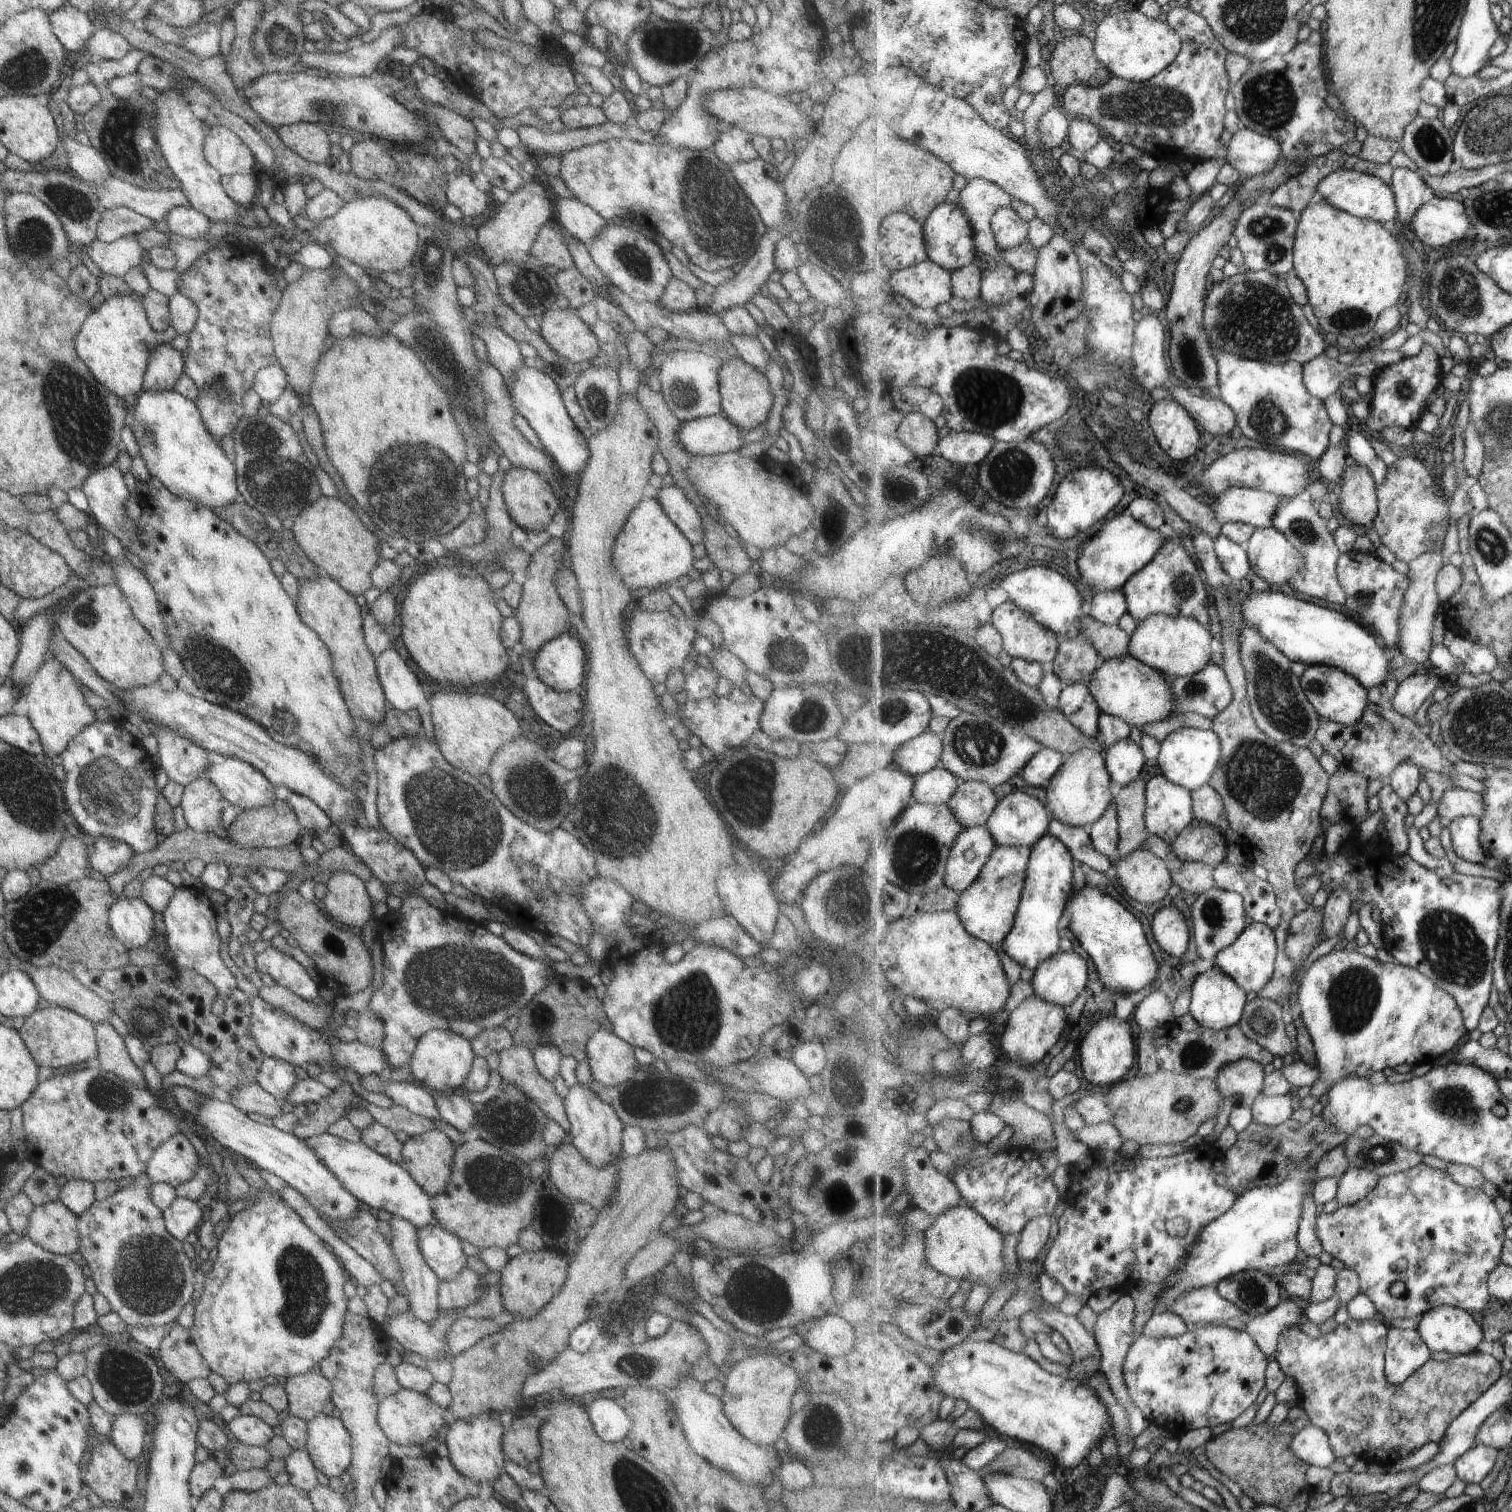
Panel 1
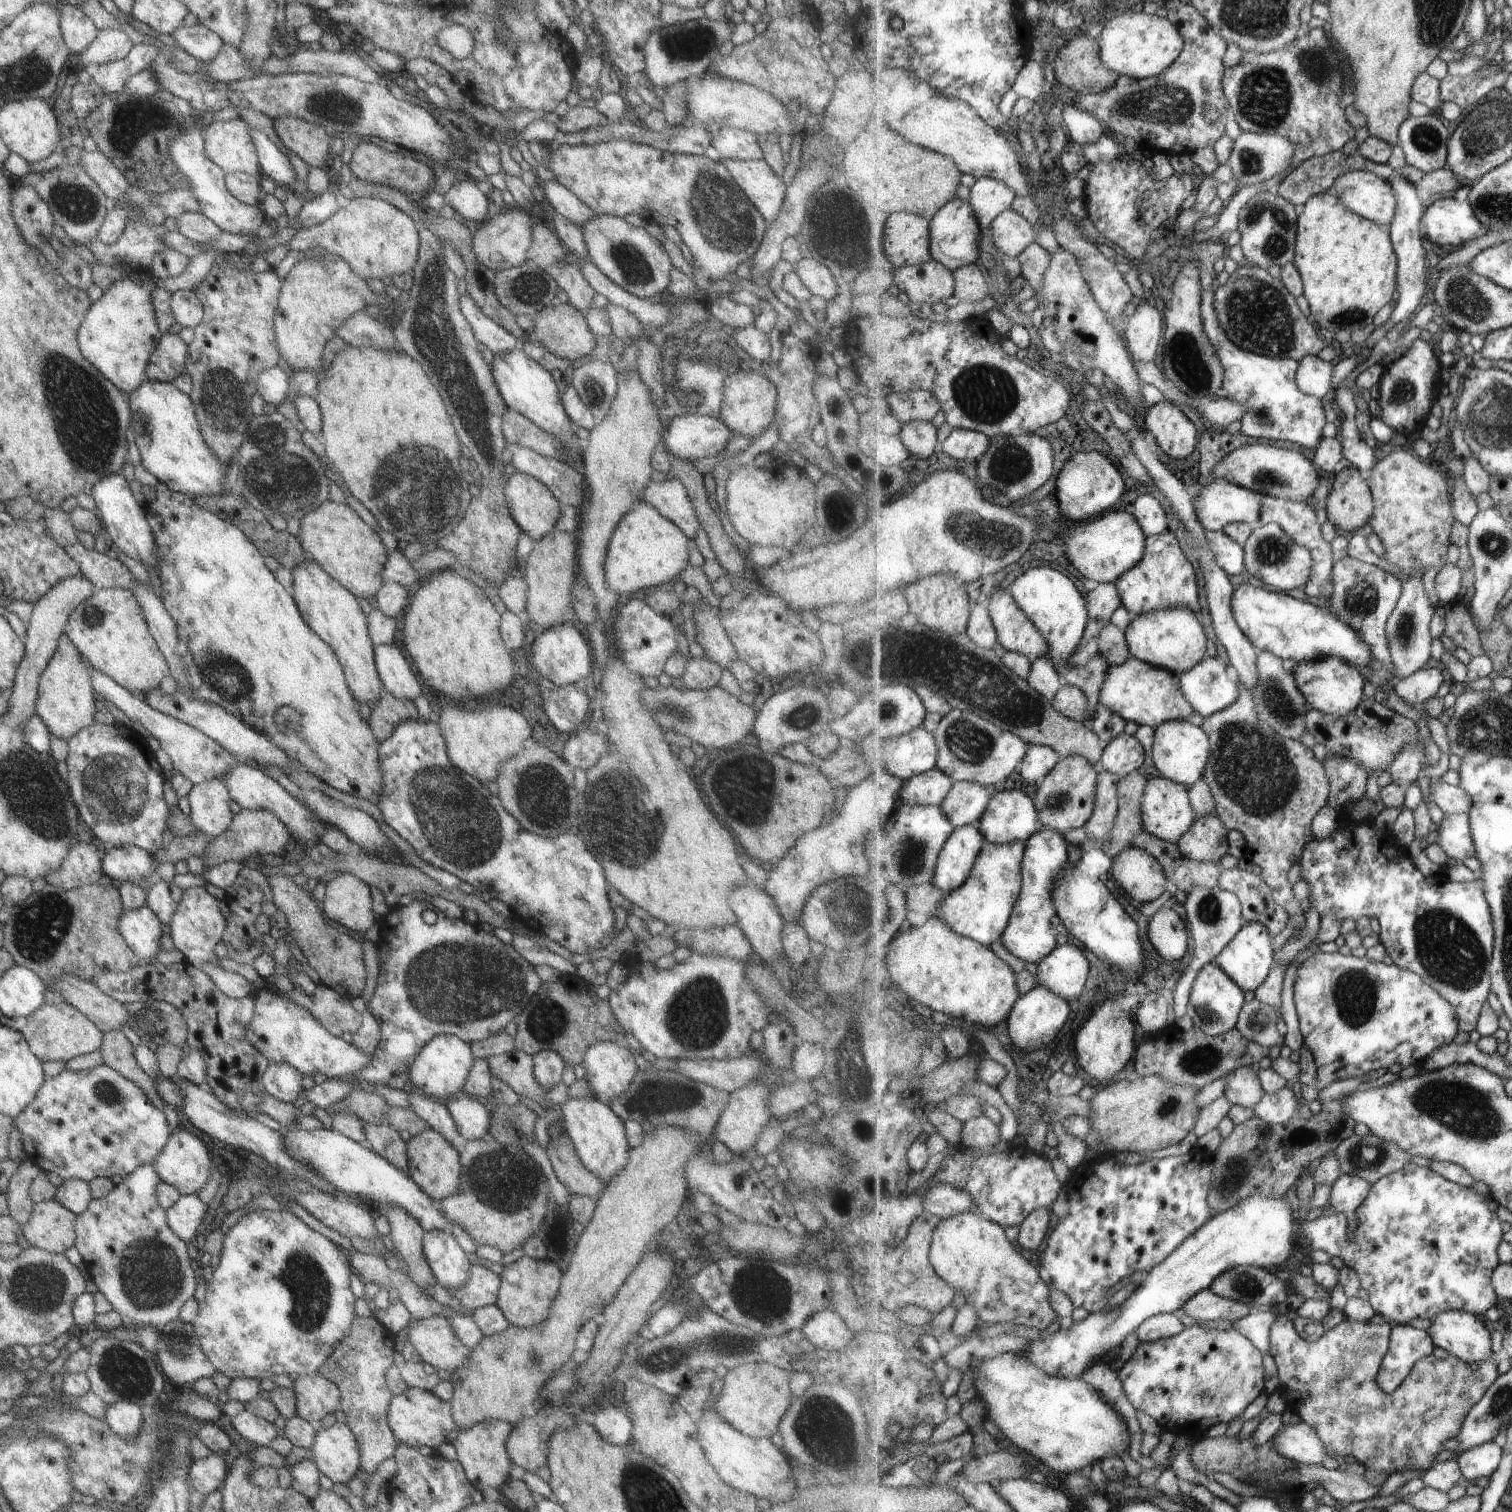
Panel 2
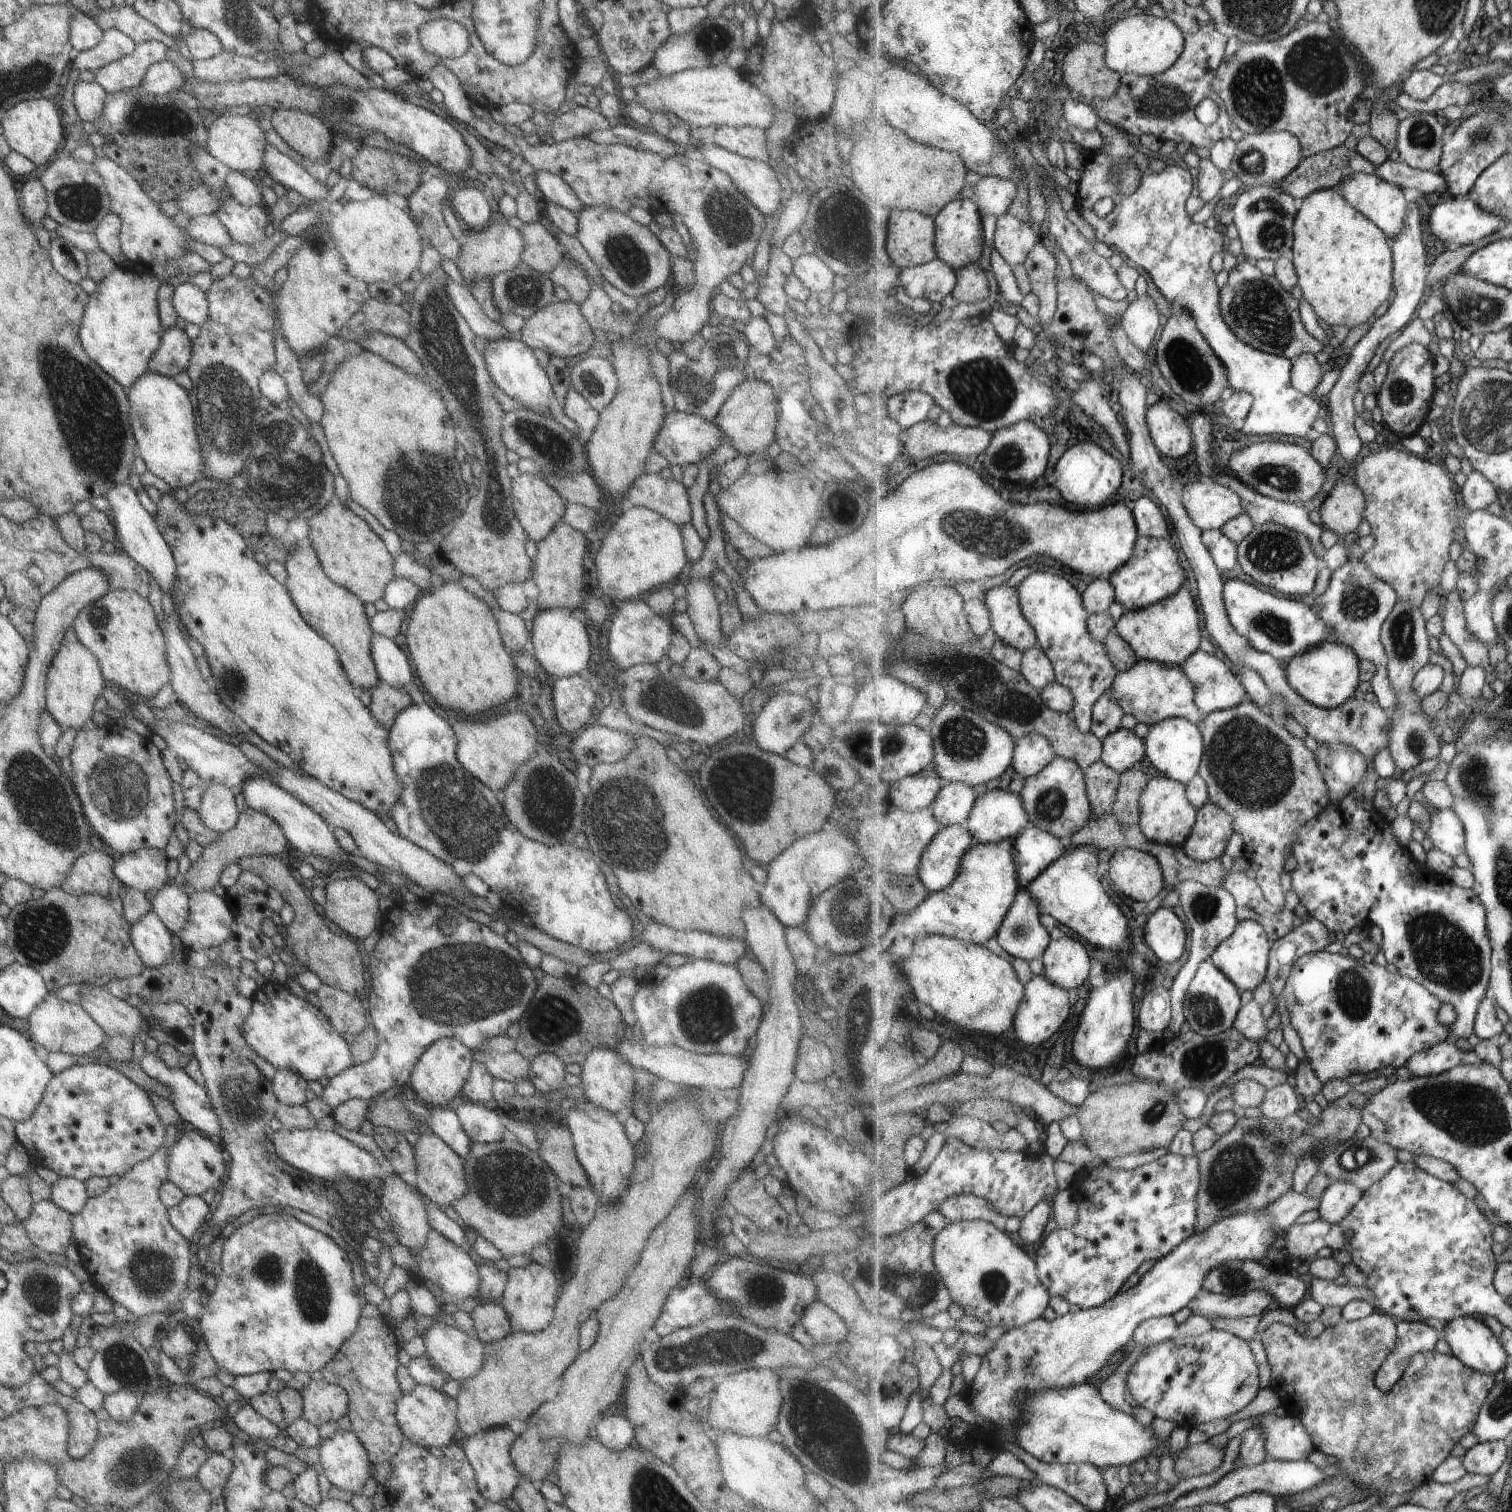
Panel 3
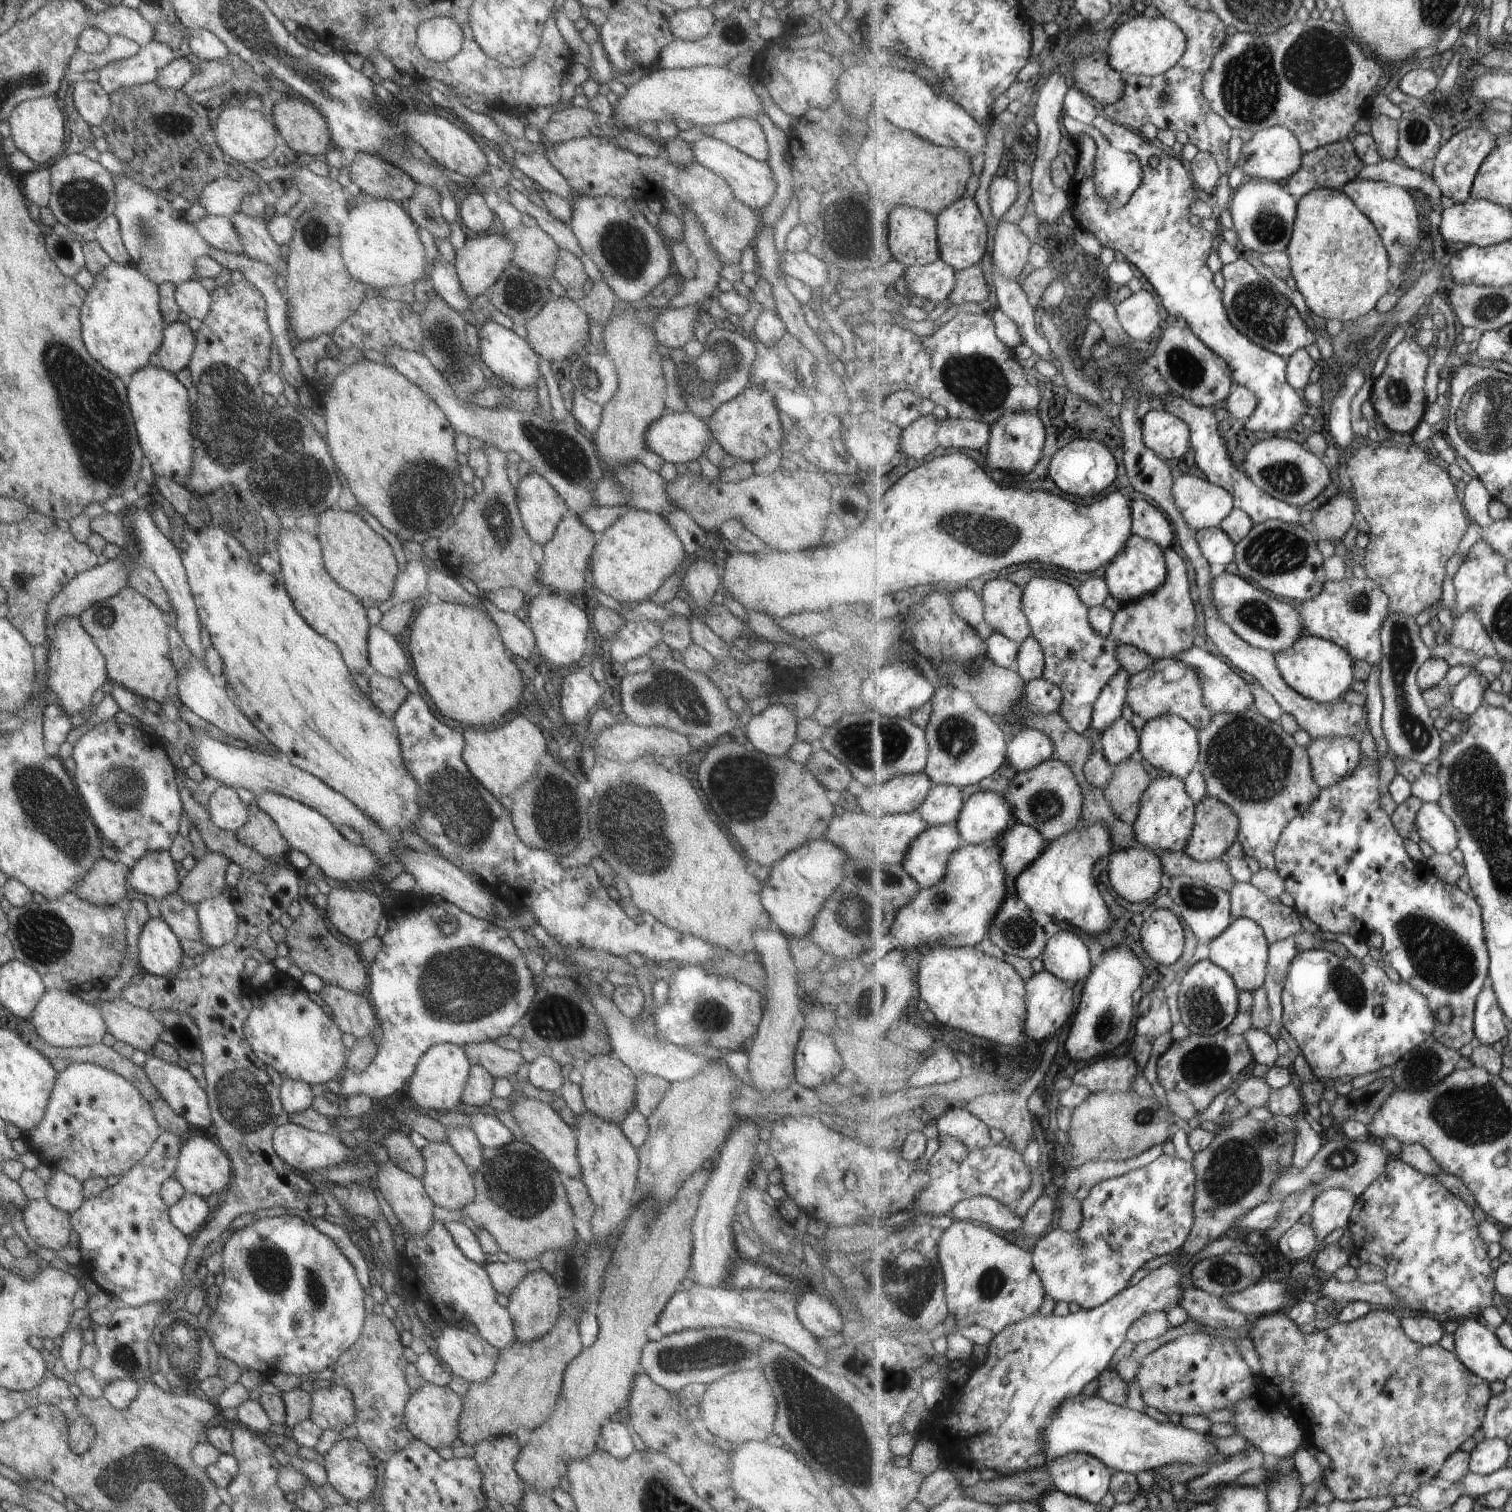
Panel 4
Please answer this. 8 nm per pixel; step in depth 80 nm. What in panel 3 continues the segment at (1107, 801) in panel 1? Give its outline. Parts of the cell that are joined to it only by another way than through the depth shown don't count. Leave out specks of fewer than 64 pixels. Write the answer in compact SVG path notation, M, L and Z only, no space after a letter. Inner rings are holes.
M1058 757L1039 774L1025 778L1021 798L1029 810L1029 818L1036 828L1057 834L1059 838L1070 841L1080 832L1092 817L1092 803L1088 794L1088 775L1079 762Z

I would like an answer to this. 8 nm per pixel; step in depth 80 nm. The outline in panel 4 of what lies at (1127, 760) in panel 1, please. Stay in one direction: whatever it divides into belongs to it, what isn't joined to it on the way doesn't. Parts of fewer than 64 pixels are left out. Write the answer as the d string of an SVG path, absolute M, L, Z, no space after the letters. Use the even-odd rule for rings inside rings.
M1124 717L1103 732L1100 742L1105 760L1113 766L1119 766L1129 758L1139 757L1140 732L1131 724L1131 720Z

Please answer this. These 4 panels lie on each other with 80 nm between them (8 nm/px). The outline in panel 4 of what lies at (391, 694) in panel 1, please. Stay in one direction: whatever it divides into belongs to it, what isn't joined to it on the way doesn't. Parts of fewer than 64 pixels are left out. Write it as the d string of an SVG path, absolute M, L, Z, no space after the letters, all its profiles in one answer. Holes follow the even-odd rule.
M378 625L370 626L365 640L367 648L367 662L372 672L377 672L385 678L395 678L402 674L409 674L409 664L404 656L404 651L397 644L396 638L390 636L385 630Z

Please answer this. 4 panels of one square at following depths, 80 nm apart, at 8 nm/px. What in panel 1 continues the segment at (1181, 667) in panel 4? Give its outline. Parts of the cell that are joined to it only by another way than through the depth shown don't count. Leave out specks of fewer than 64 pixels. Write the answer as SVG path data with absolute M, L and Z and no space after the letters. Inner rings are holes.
M1130 654L1102 660L1087 686L1103 713L1124 719L1131 727L1166 720L1177 707L1172 682Z

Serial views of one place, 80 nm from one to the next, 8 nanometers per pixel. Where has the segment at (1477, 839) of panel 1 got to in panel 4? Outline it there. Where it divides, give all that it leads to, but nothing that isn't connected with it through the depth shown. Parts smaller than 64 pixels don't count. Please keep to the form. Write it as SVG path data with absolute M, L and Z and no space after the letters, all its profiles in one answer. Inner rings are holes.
M1425 803L1416 817L1416 828L1422 840L1425 840L1435 851L1440 854L1448 854L1459 849L1459 830L1453 818L1449 818L1447 812L1440 803Z

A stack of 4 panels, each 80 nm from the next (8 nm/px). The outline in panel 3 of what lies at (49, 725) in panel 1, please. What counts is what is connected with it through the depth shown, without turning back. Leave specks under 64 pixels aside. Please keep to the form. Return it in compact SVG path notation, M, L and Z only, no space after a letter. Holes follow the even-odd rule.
M68 627L45 674L43 712L47 712L55 724L61 726L61 730L82 727L90 719L96 699L101 696L103 680L93 654L79 646L73 630Z

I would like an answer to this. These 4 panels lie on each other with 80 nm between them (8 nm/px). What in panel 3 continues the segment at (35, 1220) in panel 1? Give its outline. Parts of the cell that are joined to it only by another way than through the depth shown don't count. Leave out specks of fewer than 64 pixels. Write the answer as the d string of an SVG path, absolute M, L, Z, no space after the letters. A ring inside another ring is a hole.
M48 1199L33 1203L29 1212L29 1216L21 1223L25 1235L29 1238L32 1246L47 1254L61 1255L70 1242L71 1235L71 1218L72 1215L65 1210L61 1210L50 1202Z

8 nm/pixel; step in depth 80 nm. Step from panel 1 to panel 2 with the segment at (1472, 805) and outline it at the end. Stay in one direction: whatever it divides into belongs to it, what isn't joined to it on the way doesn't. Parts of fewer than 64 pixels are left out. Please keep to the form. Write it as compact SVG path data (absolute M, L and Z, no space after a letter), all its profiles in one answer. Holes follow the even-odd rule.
M1439 779L1430 789L1431 803L1434 810L1442 814L1467 813L1472 805L1472 798L1461 787L1453 786Z

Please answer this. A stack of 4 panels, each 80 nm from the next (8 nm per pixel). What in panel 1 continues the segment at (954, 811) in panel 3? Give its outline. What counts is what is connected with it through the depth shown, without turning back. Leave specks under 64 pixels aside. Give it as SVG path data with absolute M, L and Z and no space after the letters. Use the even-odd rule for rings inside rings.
M965 781L946 804L956 811L957 818L967 829L987 825L1000 802L988 783Z

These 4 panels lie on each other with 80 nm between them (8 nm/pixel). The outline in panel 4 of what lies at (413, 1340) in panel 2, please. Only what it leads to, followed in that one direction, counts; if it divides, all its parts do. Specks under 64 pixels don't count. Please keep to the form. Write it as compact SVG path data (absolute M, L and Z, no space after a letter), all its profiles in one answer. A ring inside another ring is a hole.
M444 1328L433 1338L433 1343L435 1350L431 1350L431 1354L437 1356L441 1368L451 1376L476 1382L493 1374L499 1349L489 1346L479 1336L466 1332L464 1328Z

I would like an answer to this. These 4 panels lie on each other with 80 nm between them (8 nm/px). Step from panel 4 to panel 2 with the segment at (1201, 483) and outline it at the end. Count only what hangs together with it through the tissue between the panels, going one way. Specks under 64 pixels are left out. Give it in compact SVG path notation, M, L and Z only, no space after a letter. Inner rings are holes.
M1205 480L1203 490L1192 498L1198 521L1207 531L1221 531L1227 524L1246 522L1259 525L1259 492L1236 484Z

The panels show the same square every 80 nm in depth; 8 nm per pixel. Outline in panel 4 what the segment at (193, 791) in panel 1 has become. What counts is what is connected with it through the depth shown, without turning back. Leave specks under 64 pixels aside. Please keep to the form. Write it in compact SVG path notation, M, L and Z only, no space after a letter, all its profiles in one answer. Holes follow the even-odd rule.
M219 785L204 806L209 822L225 832L234 832L247 820L247 806L239 800L235 789L227 785Z

